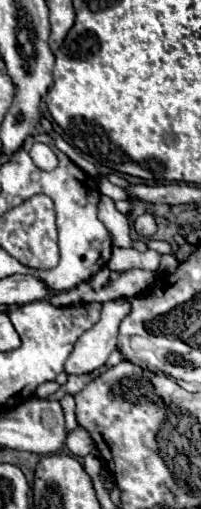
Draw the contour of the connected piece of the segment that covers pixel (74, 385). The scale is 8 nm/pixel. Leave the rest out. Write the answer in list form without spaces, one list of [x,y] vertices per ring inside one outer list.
[[[102,365],[102,369],[98,369],[98,373],[90,373],[90,377],[68,377],[68,383],[66,383],[66,385],[62,385],[58,393],[50,395],[50,399],[62,399],[66,393],[76,395],[80,389],[84,389],[84,387],[86,387],[94,377],[102,375],[106,369],[108,369],[108,365]]]

